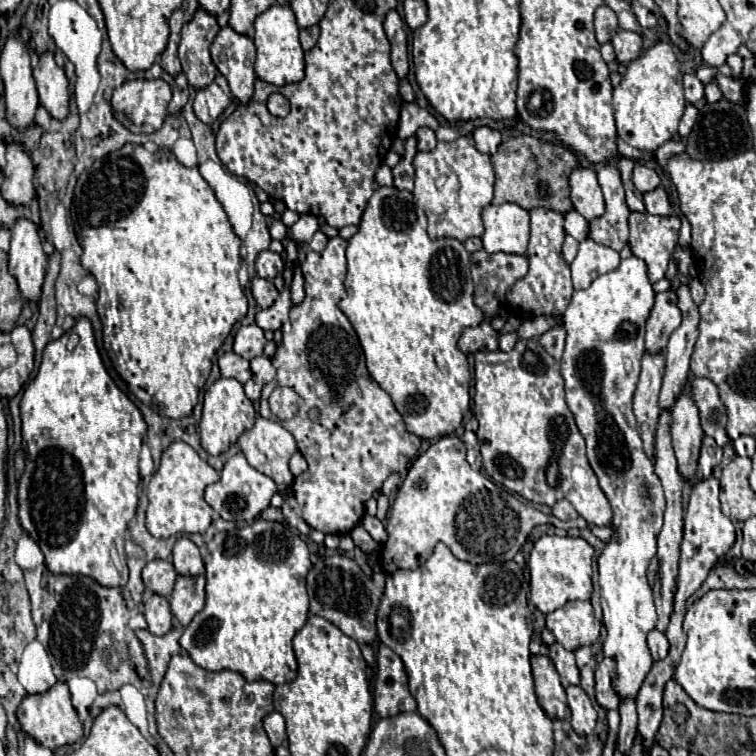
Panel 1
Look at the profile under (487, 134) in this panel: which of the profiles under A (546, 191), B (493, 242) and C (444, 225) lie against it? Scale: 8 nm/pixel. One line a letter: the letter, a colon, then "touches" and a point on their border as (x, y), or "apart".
A: touches (496, 148)
B: apart
C: touches (476, 146)

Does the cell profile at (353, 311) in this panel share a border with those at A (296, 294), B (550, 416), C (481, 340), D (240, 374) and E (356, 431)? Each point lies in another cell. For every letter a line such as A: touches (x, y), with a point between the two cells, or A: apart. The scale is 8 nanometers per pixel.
A: apart
B: touches (471, 386)
C: touches (460, 336)
D: apart
E: touches (363, 351)

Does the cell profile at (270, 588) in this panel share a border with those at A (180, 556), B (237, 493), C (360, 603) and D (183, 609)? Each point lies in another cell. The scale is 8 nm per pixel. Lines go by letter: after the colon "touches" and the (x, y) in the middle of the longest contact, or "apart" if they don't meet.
A: touches (203, 562)
B: touches (247, 524)
C: touches (307, 590)
D: touches (196, 614)

